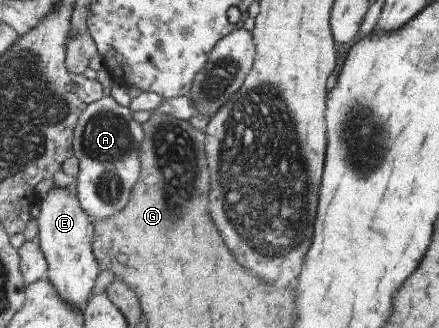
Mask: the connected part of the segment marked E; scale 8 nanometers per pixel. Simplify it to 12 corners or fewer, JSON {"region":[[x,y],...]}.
{"region":[[70,187],[41,199],[48,278],[81,310],[101,272],[95,223]]}

